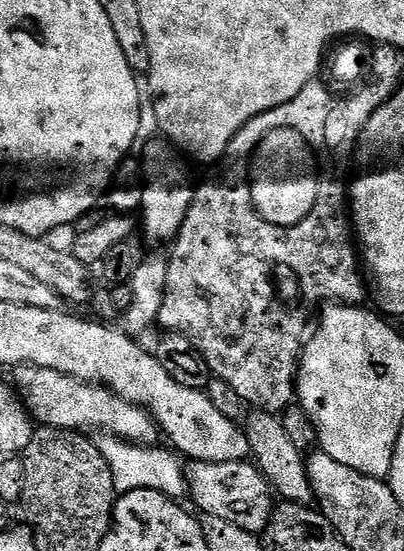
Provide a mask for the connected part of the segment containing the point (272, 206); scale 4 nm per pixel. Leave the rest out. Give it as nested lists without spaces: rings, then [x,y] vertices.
[[[278,129],[266,135],[256,150],[250,173],[252,200],[260,218],[274,227],[292,227],[313,211],[320,190],[313,156],[313,150],[296,130]]]

